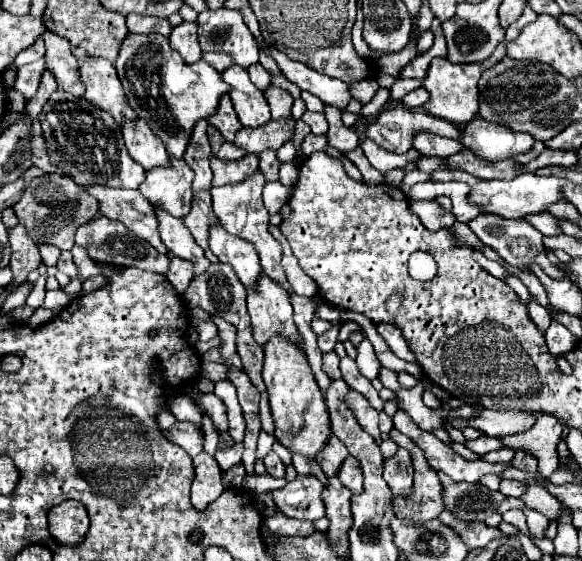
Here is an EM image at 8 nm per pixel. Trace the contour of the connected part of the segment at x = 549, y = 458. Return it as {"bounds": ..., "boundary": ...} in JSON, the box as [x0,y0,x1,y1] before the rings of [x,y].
{"bounds":[504,412,564,478],"boundary":[[[538,412],[536,424],[520,434],[504,436],[504,444],[508,448],[524,448],[530,450],[540,464],[540,474],[550,478],[558,470],[558,454],[556,454],[556,444],[562,436],[564,424],[558,420],[554,414],[544,414]]]}

